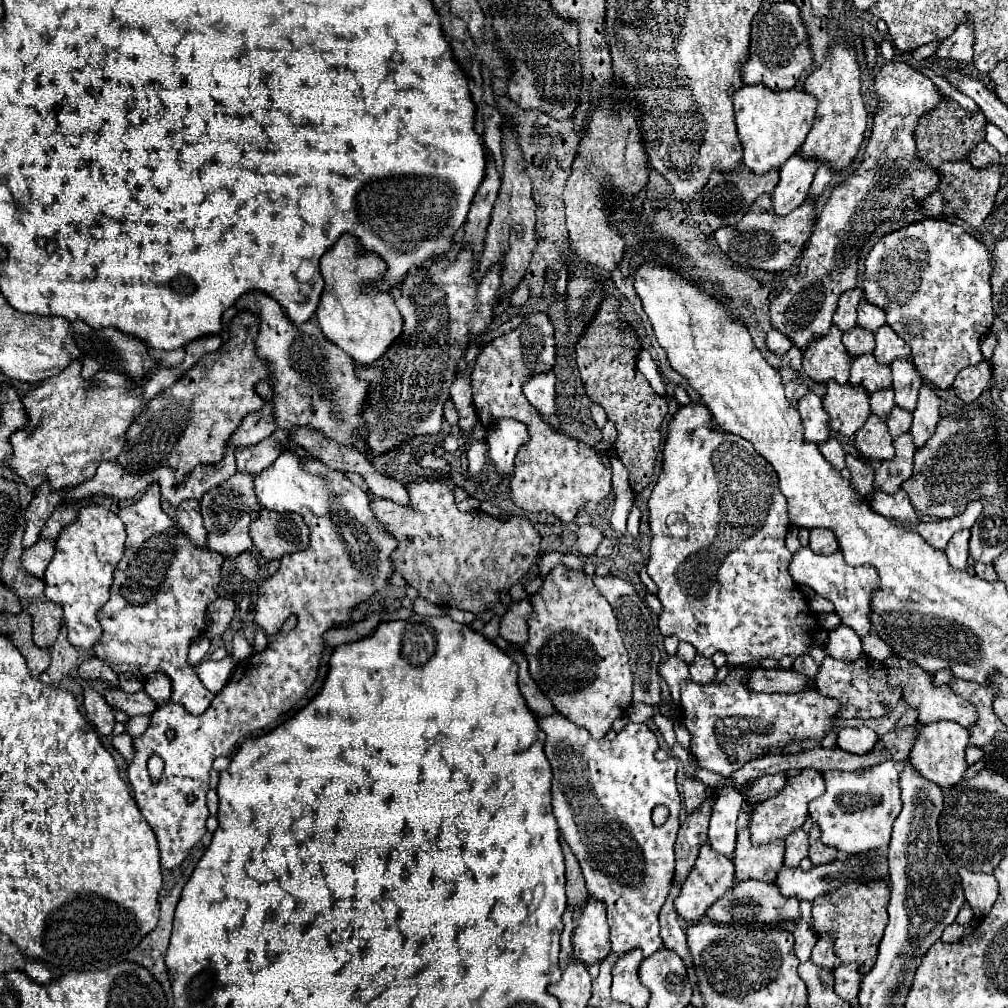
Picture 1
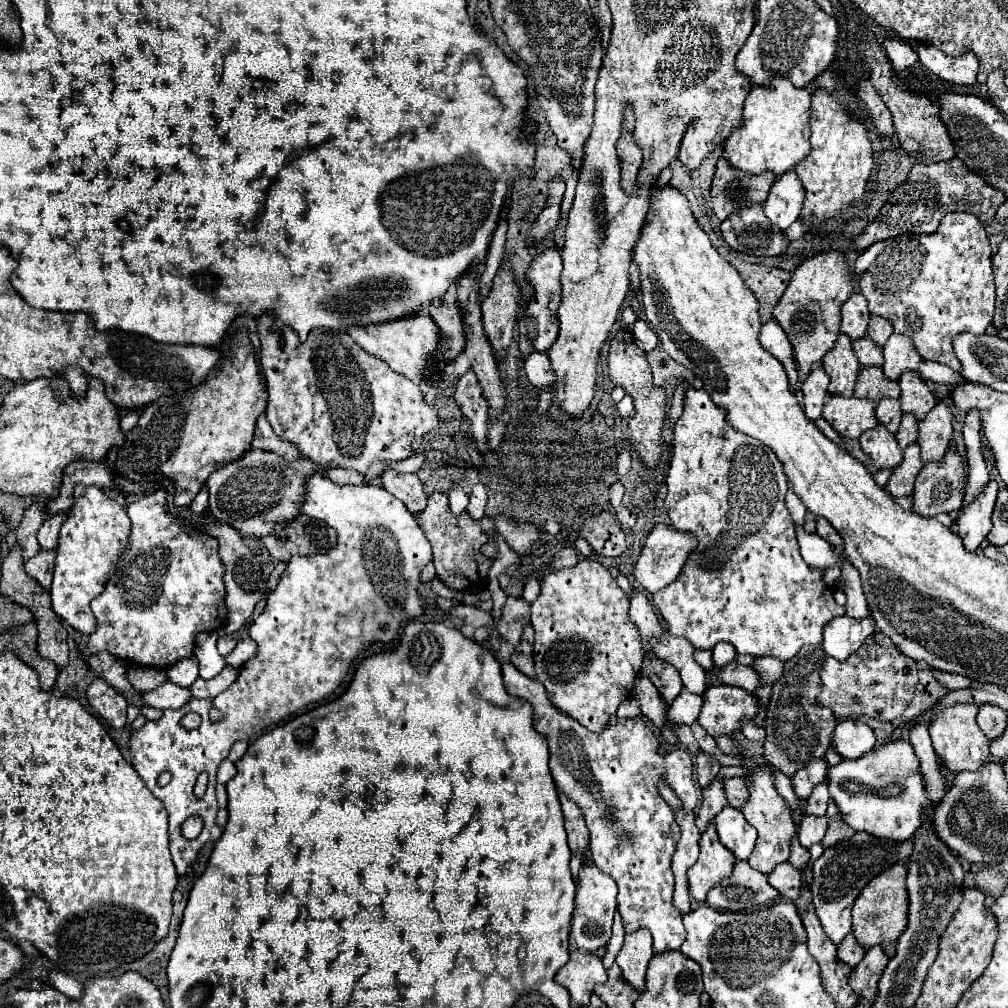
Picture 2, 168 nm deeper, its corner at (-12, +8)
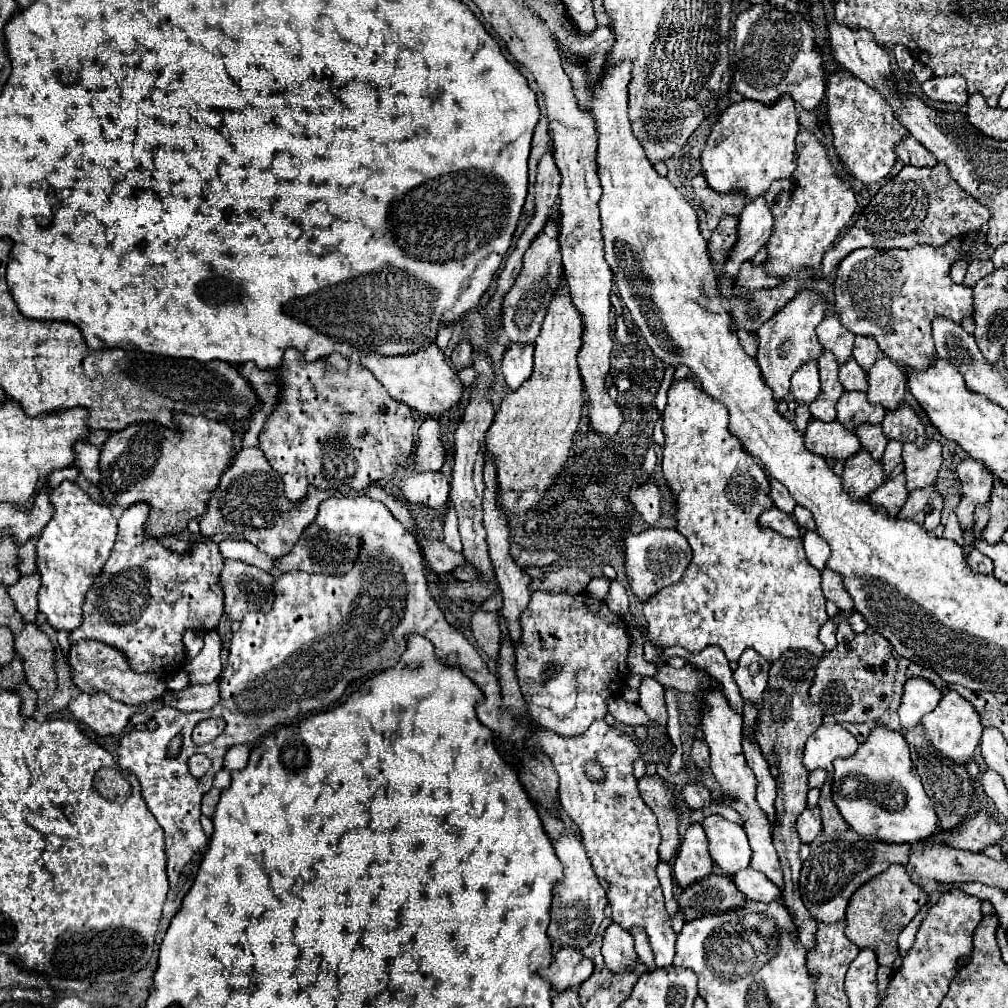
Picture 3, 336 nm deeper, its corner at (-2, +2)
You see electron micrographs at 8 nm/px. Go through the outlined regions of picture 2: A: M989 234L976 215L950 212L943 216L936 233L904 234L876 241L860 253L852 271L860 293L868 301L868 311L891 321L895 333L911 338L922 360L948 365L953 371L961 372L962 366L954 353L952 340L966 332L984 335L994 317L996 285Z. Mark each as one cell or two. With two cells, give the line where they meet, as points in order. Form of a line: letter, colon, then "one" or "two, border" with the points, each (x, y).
A: one

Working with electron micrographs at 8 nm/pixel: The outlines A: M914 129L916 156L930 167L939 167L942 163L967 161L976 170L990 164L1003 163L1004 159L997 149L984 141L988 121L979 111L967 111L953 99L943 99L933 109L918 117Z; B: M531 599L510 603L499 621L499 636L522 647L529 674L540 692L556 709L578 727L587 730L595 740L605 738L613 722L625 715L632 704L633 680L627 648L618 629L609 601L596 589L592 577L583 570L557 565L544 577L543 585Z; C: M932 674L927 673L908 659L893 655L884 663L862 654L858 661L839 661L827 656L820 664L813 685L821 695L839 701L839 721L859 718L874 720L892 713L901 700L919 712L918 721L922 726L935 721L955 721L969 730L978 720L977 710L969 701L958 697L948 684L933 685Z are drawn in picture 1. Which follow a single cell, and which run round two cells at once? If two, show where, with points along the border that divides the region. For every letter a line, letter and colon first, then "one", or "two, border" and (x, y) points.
A: two, border (983, 139), (966, 153), (964, 159)
B: two, border (529, 600), (531, 611), (526, 619), (527, 638), (522, 646)
C: two, border (884, 663), (889, 682), (901, 689), (903, 699)

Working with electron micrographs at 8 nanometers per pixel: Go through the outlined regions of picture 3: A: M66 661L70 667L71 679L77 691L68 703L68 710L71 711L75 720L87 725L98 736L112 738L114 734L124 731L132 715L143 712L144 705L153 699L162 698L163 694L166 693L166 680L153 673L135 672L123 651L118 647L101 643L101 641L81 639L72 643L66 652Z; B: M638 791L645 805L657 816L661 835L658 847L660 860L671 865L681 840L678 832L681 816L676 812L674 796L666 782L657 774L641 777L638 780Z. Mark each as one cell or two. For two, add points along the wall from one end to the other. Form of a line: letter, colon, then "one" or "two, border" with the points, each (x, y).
A: two, border (77, 692), (92, 693), (101, 691), (114, 700), (129, 705), (143, 705)
B: one

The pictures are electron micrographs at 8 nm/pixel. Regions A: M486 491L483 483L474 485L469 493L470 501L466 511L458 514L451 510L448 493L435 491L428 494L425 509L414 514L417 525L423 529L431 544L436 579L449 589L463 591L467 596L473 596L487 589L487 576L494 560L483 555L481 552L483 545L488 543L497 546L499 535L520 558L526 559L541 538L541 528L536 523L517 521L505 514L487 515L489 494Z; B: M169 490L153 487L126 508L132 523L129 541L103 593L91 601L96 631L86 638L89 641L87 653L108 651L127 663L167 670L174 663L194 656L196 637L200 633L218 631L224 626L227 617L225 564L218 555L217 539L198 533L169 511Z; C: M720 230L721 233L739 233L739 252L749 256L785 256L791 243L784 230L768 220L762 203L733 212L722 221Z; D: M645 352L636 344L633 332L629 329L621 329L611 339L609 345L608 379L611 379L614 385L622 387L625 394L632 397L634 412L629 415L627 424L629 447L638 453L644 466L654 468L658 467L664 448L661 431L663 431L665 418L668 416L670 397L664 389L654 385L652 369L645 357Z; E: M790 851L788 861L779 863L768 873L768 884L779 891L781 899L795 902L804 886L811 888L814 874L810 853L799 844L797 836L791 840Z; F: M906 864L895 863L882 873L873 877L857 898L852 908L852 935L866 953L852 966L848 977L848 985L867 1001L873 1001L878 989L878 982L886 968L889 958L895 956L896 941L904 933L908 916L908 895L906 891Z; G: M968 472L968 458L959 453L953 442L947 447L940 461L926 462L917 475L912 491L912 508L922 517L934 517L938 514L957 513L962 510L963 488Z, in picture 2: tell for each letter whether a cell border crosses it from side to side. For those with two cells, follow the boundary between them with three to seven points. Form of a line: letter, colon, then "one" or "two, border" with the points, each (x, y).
A: two, border (466, 509), (476, 520), (486, 515)
B: one
C: one
D: one
E: two, border (788, 859), (798, 868), (803, 868), (810, 862)
F: two, border (865, 949), (878, 944), (888, 958)
G: one

